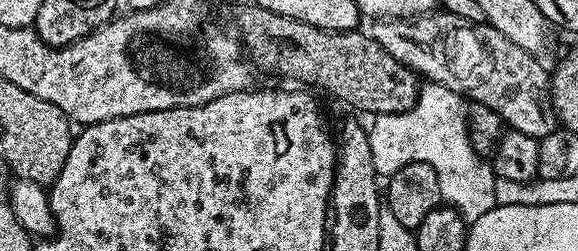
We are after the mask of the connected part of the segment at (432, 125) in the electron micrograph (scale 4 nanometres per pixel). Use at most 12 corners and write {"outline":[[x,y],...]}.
{"outline":[[458,92],[368,128],[378,176],[423,161],[467,223],[497,206],[492,164],[469,137]]}

